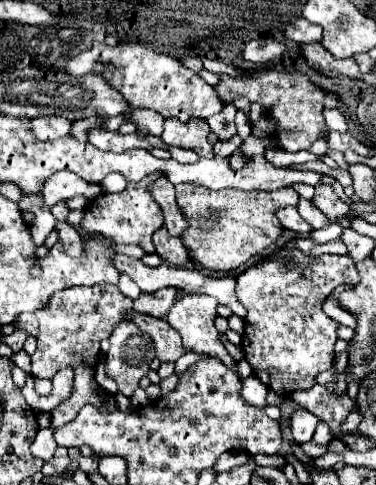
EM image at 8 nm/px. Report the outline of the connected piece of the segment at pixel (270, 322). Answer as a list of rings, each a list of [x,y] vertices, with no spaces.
[[[323,254],[317,260],[297,260],[289,268],[251,266],[237,276],[237,298],[247,308],[241,348],[253,374],[279,396],[315,386],[319,372],[333,368],[337,322],[323,310],[323,300],[341,284],[357,282],[359,274],[349,256]]]

